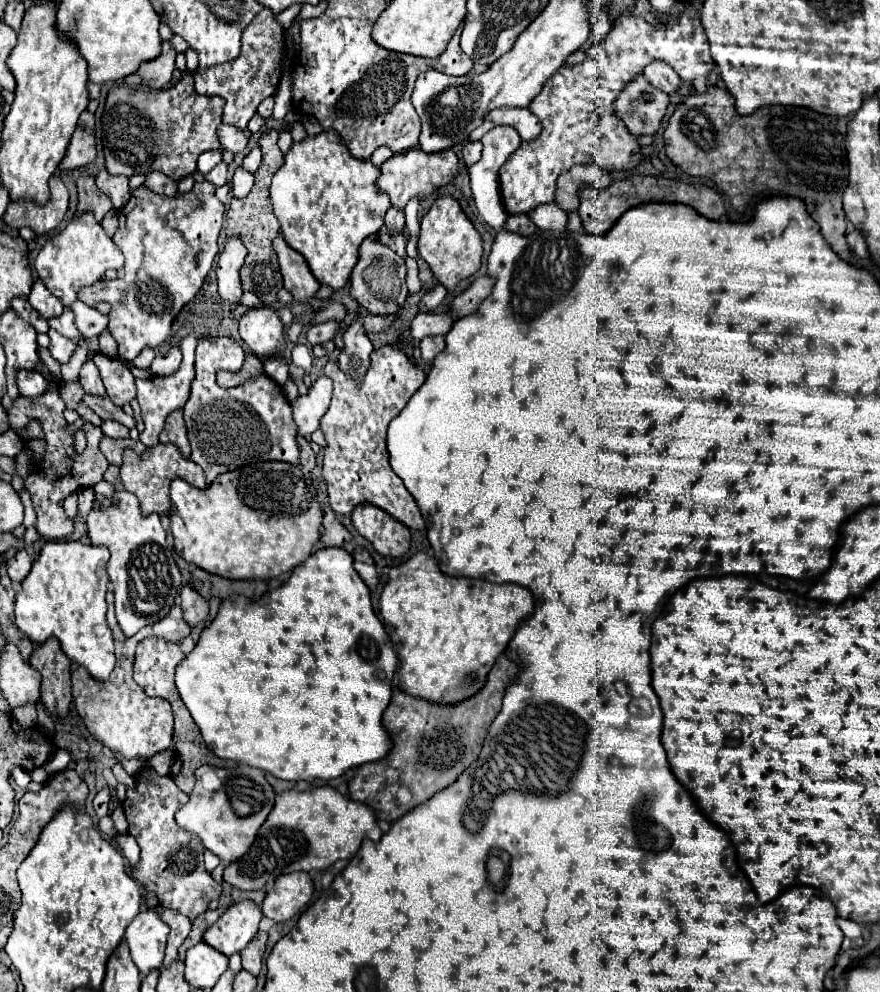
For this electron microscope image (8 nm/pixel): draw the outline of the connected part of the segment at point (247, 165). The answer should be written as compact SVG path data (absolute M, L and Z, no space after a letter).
M255 146L255 148L243 158L241 166L243 166L247 172L257 172L259 164L261 164L261 150L259 150L259 146Z

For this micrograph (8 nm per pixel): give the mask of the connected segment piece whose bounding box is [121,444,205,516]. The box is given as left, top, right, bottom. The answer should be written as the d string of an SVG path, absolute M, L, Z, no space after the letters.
M157 444L147 448L143 454L135 454L133 450L125 450L123 452L123 466L121 466L121 482L123 488L133 492L139 498L141 504L141 512L143 516L151 516L155 514L169 514L167 502L169 502L169 484L181 478L185 482L189 482L195 488L205 488L205 474L201 472L201 466L193 464L191 460L183 458L181 452L177 450L177 446L173 444Z

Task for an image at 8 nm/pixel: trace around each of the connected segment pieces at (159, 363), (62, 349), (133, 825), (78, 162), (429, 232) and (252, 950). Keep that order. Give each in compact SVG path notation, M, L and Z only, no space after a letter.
M171 346L169 352L165 356L157 356L151 364L151 372L155 376L167 376L167 374L173 374L181 364L181 350L179 346Z
M49 330L47 334L49 334L49 338L51 338L51 344L49 344L51 356L53 356L59 364L67 364L69 358L71 358L71 354L73 354L73 350L75 350L75 342L59 336L55 330Z
M155 770L143 772L137 778L137 786L127 790L123 810L129 822L129 832L139 848L141 858L133 866L133 878L159 898L163 908L175 910L187 916L191 922L209 910L209 902L221 894L221 884L211 878L203 864L203 844L197 836L181 830L175 822L175 812L181 808L189 794L181 792L169 776L159 776Z
M83 112L73 132L71 144L67 148L65 158L59 164L61 172L69 172L81 166L87 166L95 160L95 118L91 112Z
M451 196L435 198L429 212L421 218L421 234L419 234L417 250L419 250L419 256L431 266L439 283L443 284L449 293L455 289L459 280L479 270L481 254L483 254L479 232L469 222L459 202Z
M259 932L249 946L241 952L243 958L243 970L251 972L253 976L259 976L261 966L263 966L263 954L265 954L265 946L267 946L267 932Z

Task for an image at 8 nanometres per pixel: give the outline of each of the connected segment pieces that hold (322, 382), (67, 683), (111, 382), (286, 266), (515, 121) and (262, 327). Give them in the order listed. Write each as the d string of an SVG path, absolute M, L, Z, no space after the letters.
M321 376L309 388L309 394L299 396L297 400L291 402L293 422L297 426L299 436L309 438L319 428L319 420L329 408L331 394L333 394L333 382L327 376Z
M49 638L37 646L29 664L41 672L41 700L49 714L65 718L71 706L71 660L63 654L59 642Z
M95 354L93 362L99 368L101 380L107 388L107 396L117 406L129 404L135 398L135 378L129 372L127 364L119 358L107 358L103 354Z
M277 236L273 240L273 246L279 256L279 266L281 266L285 290L289 290L297 302L313 300L317 290L321 288L321 284L313 276L305 258L299 252L295 252L291 246L287 246L283 236Z
M495 108L493 112L489 112L483 120L483 124L471 132L471 140L481 140L481 136L485 132L489 132L495 126L513 126L521 140L533 140L537 138L537 134L541 132L541 122L535 114L529 112L529 108Z
M261 306L243 314L239 322L239 334L249 350L261 360L281 356L287 348L285 328L275 308Z

